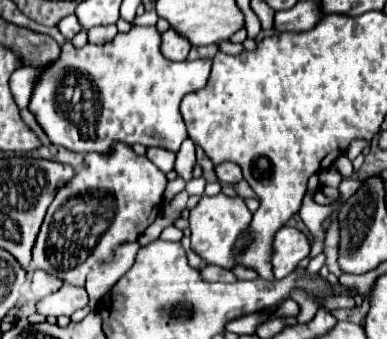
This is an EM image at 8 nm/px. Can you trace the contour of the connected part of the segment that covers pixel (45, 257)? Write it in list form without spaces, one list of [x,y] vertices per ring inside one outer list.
[[[115,144],[111,154],[85,154],[83,168],[57,192],[51,202],[37,242],[33,246],[33,266],[61,278],[73,286],[83,286],[91,266],[111,260],[113,252],[123,242],[135,242],[139,234],[153,224],[161,210],[167,176],[147,158],[131,150],[131,146]]]

